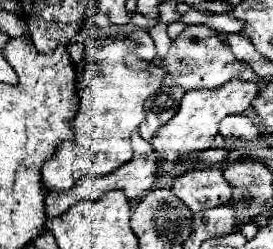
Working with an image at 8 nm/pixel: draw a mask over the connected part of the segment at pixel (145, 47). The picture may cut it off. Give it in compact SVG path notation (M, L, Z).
M147 31L137 32L136 39L140 42L140 48L135 53L146 61L151 61L156 56L154 42Z

